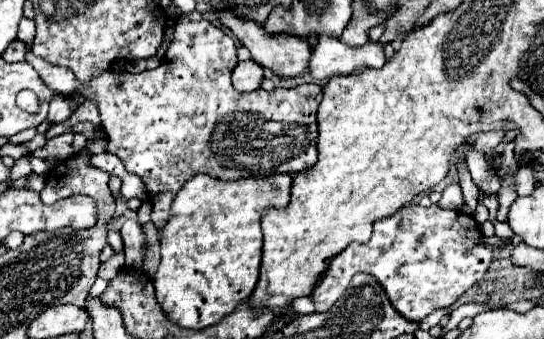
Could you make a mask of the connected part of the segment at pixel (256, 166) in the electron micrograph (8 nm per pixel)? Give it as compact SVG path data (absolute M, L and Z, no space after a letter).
M187 17L175 23L175 39L169 45L169 51L161 65L153 71L143 71L137 75L121 73L117 75L113 69L95 75L89 83L77 83L77 77L67 67L53 67L45 63L45 59L31 53L35 23L31 19L19 22L17 39L27 45L25 61L33 65L39 73L41 81L55 93L67 95L79 91L83 97L91 97L101 107L101 127L105 131L107 147L105 153L117 155L127 173L135 173L143 179L145 189L153 203L151 221L157 229L163 229L167 223L169 207L179 189L197 173L207 173L221 181L235 181L243 177L267 177L273 173L297 175L307 171L317 161L317 109L321 103L321 87L317 83L299 85L295 89L273 89L273 91L253 91L239 93L233 89L231 71L238 63L235 41L215 27L213 23L189 21Z

